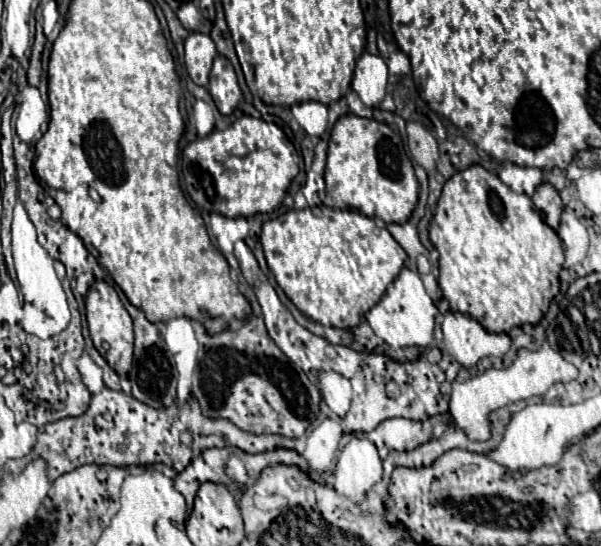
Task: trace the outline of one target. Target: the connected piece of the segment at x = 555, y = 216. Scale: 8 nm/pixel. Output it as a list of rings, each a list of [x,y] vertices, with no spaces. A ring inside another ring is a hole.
[[[541,184],[539,190],[533,194],[533,204],[541,212],[547,226],[551,226],[557,232],[561,212],[563,212],[563,202],[561,202],[559,192],[551,184]]]

